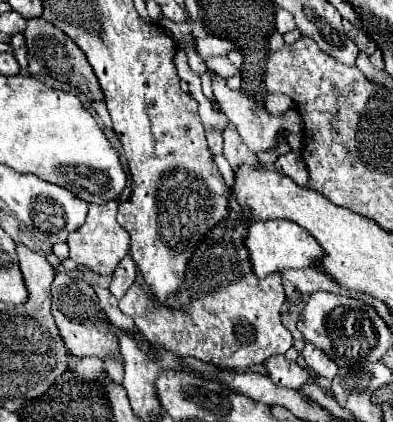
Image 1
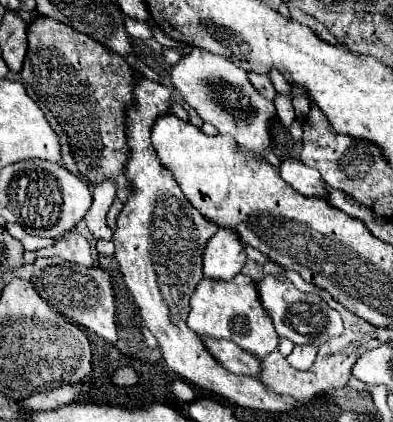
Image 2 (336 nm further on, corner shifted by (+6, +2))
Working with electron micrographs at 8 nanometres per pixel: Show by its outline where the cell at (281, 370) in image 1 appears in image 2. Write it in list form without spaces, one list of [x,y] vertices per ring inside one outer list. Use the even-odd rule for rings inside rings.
[[[201,336],[207,350],[233,374],[245,374],[261,378],[261,360],[253,358],[253,354],[241,350],[235,342],[229,340],[213,340]]]

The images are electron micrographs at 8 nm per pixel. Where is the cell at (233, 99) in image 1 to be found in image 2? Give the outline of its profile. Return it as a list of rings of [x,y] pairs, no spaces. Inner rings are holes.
[[[285,158],[279,164],[279,174],[291,188],[301,192],[303,196],[325,196],[321,174],[305,166],[301,160]]]

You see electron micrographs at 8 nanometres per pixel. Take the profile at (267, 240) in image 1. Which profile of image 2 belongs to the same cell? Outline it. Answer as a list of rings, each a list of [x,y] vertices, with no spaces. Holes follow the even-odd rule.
[[[219,228],[219,232],[207,242],[203,254],[203,274],[217,280],[233,280],[247,262],[245,244],[237,238],[235,230]]]

